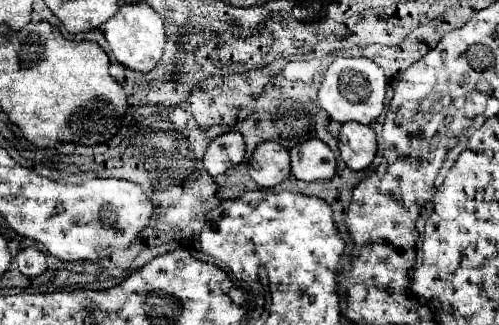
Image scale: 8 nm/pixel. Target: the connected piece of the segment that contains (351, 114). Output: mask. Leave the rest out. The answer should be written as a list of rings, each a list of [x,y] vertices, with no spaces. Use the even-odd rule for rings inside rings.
[[[338,57],[328,67],[324,81],[318,91],[320,107],[336,121],[358,121],[370,125],[384,109],[384,95],[386,95],[386,77],[384,71],[370,59],[344,59]]]

